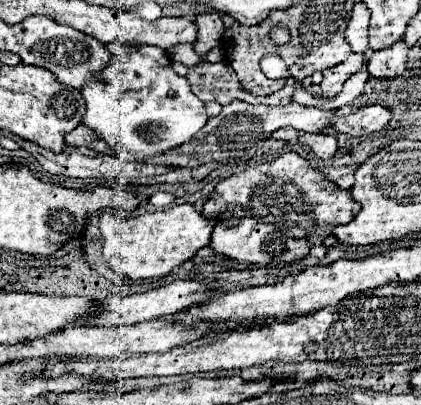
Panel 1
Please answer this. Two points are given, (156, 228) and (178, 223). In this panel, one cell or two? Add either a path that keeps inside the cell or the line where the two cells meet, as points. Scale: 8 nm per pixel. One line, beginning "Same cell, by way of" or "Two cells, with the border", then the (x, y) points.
Same cell, by way of (167, 227)

